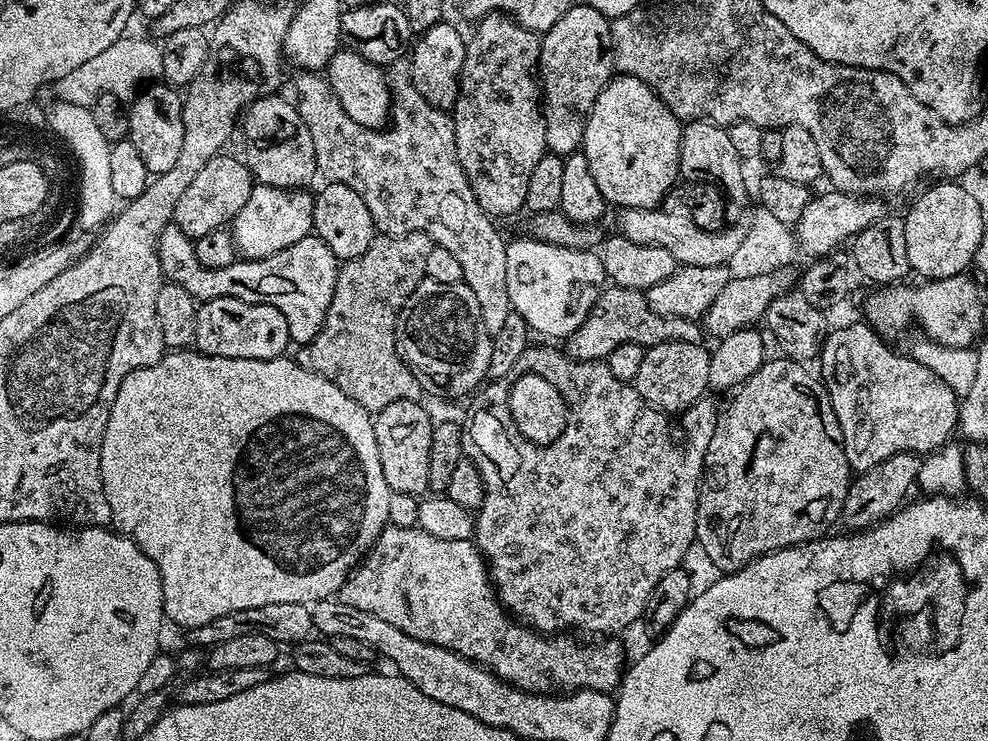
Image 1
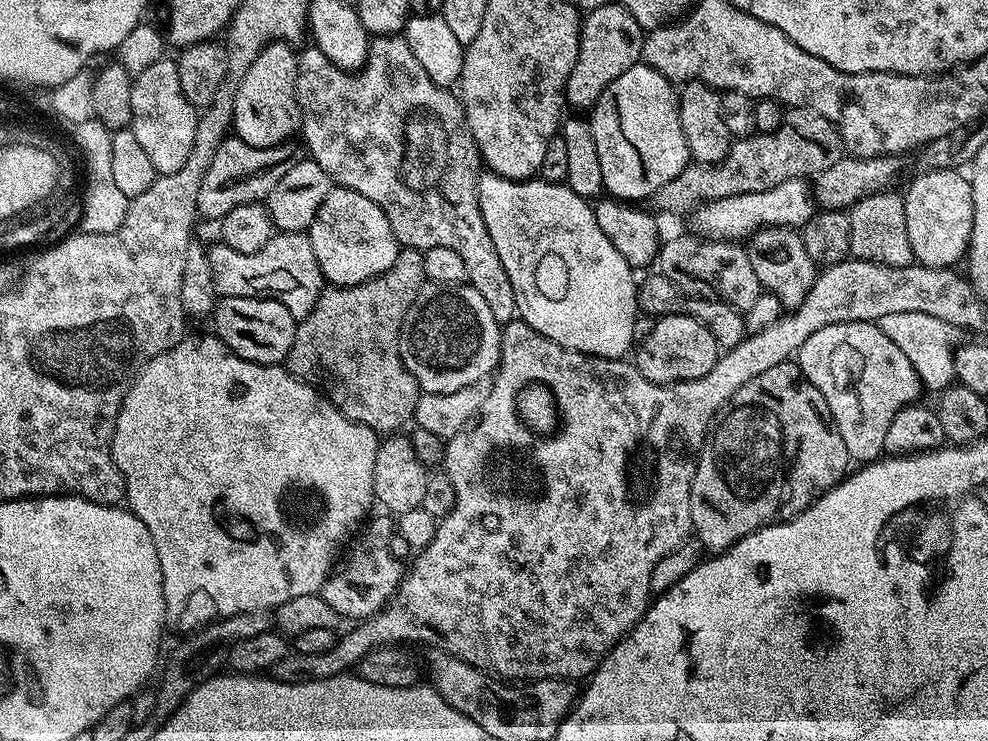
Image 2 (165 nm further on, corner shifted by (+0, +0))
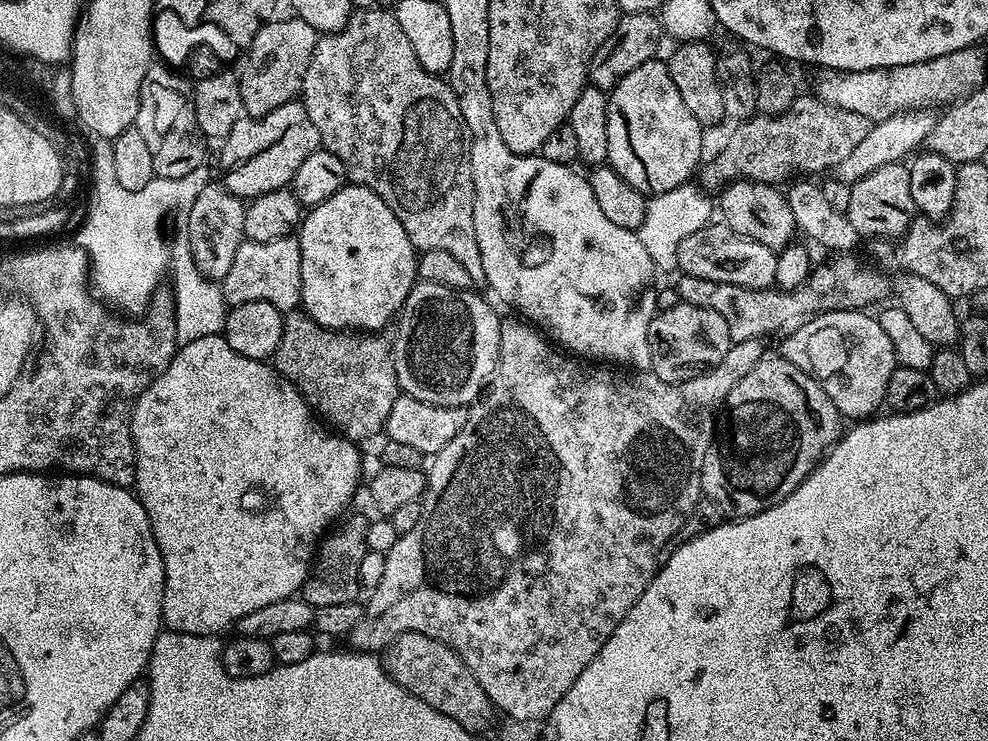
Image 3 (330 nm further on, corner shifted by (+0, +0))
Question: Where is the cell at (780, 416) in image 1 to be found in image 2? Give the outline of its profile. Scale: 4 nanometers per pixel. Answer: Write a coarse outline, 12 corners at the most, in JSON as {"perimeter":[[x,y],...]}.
{"perimeter":[[799,363],[717,412],[690,490],[719,554],[849,475]]}

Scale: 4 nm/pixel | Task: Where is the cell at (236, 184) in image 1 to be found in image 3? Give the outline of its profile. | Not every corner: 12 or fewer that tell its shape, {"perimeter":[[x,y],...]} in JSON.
{"perimeter":[[299,99],[242,118],[222,141],[223,188],[289,187],[320,147]]}

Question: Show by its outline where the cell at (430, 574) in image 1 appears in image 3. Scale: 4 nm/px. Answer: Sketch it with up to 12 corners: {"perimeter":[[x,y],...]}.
{"perimeter":[[369,517],[319,541],[302,599],[314,609],[356,600]]}

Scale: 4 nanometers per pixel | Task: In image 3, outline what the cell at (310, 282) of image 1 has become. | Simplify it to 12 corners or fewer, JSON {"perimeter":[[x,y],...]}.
{"perimeter":[[295,235],[244,240],[222,281],[225,305],[301,307]]}

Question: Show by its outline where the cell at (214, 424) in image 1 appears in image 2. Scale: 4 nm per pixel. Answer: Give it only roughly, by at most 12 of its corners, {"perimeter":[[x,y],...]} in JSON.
{"perimeter":[[185,335],[112,457],[167,627],[319,593],[377,432]]}

